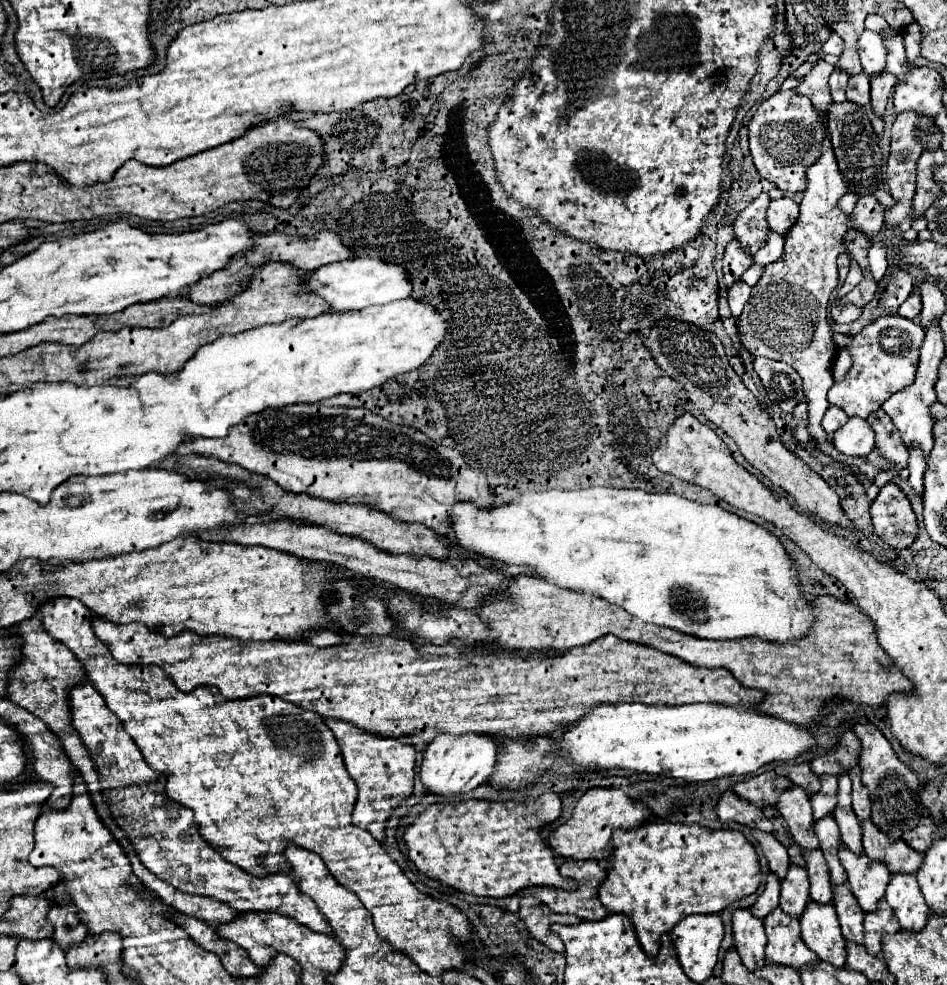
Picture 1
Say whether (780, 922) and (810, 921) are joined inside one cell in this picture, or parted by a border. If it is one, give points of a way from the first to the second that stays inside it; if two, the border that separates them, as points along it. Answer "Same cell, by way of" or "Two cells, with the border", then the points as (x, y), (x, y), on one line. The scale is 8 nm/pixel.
Two cells, with the border (800, 919), (801, 938), (807, 945), (807, 948), (817, 954), (820, 961)

